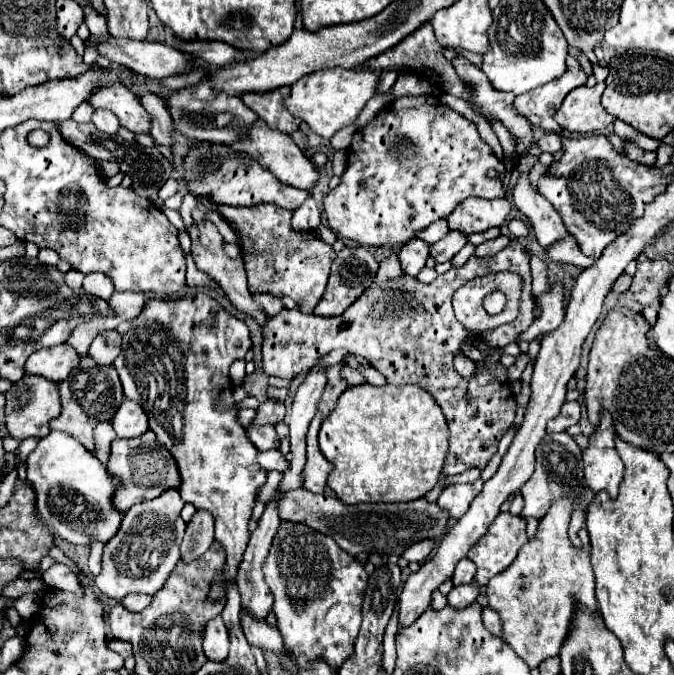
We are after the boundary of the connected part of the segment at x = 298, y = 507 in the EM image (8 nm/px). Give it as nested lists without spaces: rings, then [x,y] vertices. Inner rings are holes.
[[[268,472],[268,480],[262,488],[258,488],[256,500],[262,504],[270,504],[272,498],[278,498],[278,514],[282,522],[298,522],[306,524],[322,534],[328,534],[336,540],[336,544],[350,554],[396,554],[400,556],[412,542],[432,538],[438,540],[442,534],[448,532],[448,514],[440,510],[436,504],[428,504],[424,498],[416,502],[404,504],[354,504],[348,506],[338,498],[324,496],[324,494],[308,494],[304,488],[288,490],[280,496],[280,472]]]

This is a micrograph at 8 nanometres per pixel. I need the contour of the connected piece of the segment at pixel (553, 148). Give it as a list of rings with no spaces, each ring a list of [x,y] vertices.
[[[544,134],[540,140],[538,140],[538,148],[542,150],[542,152],[548,152],[548,154],[556,154],[560,148],[562,148],[562,142],[560,142],[560,138],[556,136],[556,134]]]

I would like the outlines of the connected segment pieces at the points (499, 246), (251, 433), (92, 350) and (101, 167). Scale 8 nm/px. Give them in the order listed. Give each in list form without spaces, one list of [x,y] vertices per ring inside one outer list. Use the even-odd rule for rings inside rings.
[[[498,236],[498,238],[492,238],[492,240],[486,240],[486,242],[482,242],[482,244],[478,244],[476,246],[476,256],[492,256],[492,254],[496,254],[496,252],[500,252],[500,250],[504,250],[506,246],[510,244],[510,238],[508,236]]]
[[[250,424],[250,426],[246,426],[246,434],[256,444],[256,448],[262,450],[262,452],[274,450],[274,448],[280,446],[280,438],[278,438],[278,434],[276,434],[272,424],[266,424],[266,426]]]
[[[108,330],[108,332],[100,332],[90,348],[88,348],[88,356],[98,364],[98,366],[110,366],[116,356],[120,354],[120,340],[122,334],[118,334],[116,330]]]
[[[96,160],[96,168],[98,168],[100,174],[103,174],[106,178],[112,177],[121,171],[117,162],[103,163],[102,161]]]

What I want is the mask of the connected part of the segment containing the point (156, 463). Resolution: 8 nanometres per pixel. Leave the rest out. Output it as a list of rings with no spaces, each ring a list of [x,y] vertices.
[[[150,430],[134,440],[116,438],[112,442],[112,454],[110,454],[106,468],[112,476],[116,476],[120,480],[120,486],[118,486],[116,494],[112,496],[112,506],[120,514],[130,510],[138,502],[158,498],[162,492],[170,490],[170,488],[180,488],[180,472],[178,472],[176,460],[162,444],[158,444],[156,434]]]

